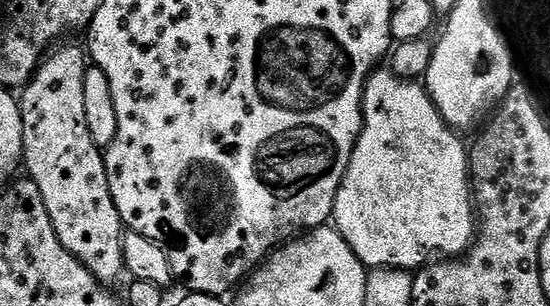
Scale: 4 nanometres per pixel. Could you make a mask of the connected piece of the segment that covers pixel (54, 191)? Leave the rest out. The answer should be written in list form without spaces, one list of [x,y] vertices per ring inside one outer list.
[[[60,46],[42,61],[33,74],[33,79],[19,94],[23,116],[23,170],[29,173],[26,174],[28,181],[33,182],[43,195],[43,204],[47,204],[47,216],[51,216],[55,236],[59,236],[63,248],[82,262],[102,284],[113,284],[109,282],[125,274],[123,236],[126,227],[115,208],[115,200],[107,184],[107,168],[102,147],[97,146],[95,140],[91,140],[91,128],[87,128],[83,101],[86,51],[77,46]]]

